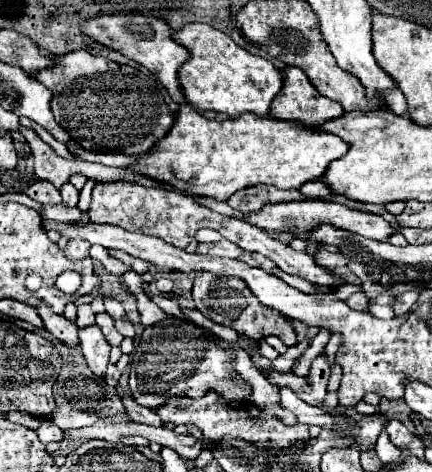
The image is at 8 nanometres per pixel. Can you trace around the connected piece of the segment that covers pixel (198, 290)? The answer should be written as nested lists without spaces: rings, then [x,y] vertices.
[[[201,272],[195,276],[193,280],[193,288],[191,288],[191,298],[195,300],[195,306],[201,314],[205,314],[207,318],[211,318],[215,324],[223,324],[229,326],[241,334],[245,334],[247,338],[259,342],[265,336],[277,336],[281,338],[281,342],[285,346],[295,346],[295,330],[293,326],[287,322],[287,318],[283,314],[279,314],[273,308],[263,306],[261,302],[257,302],[257,296],[249,290],[249,286],[245,286],[245,282],[241,282],[241,278],[229,278],[229,276],[213,276],[209,272]]]

